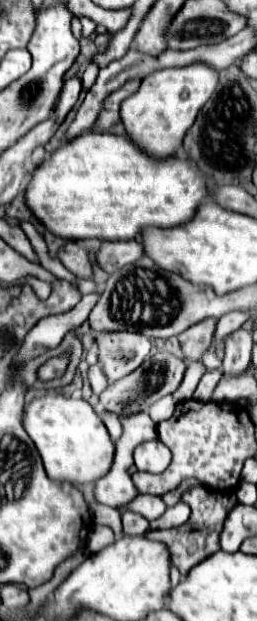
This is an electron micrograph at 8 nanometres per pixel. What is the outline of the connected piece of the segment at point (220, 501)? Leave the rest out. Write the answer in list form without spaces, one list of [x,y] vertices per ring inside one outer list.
[[[194,485],[182,493],[182,501],[188,503],[188,507],[192,509],[190,519],[184,525],[168,529],[168,531],[148,531],[144,537],[166,543],[166,547],[170,551],[172,567],[176,567],[180,571],[180,575],[186,577],[194,565],[198,565],[200,561],[204,561],[206,557],[210,557],[212,553],[218,551],[218,535],[222,531],[226,515],[234,507],[234,495],[222,495],[216,491],[208,491],[202,485]]]

